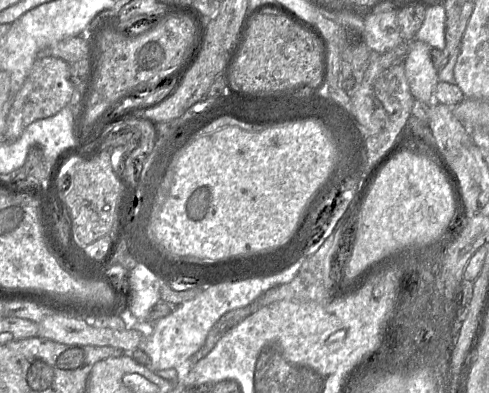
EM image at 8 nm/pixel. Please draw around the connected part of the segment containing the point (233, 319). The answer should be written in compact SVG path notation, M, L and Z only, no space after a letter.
M259 297L249 305L225 313L211 328L202 348L192 356L192 366L206 356L216 343L234 326L259 310Z

